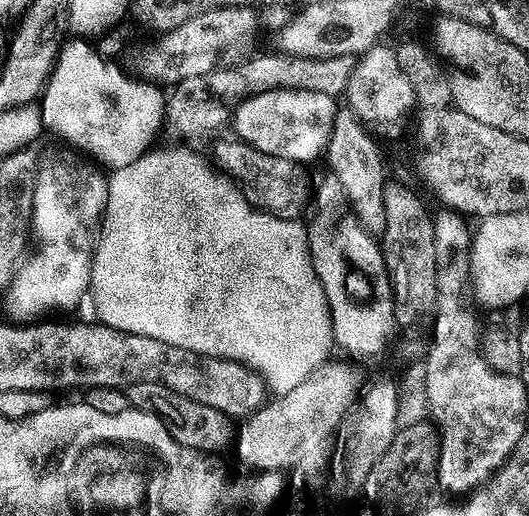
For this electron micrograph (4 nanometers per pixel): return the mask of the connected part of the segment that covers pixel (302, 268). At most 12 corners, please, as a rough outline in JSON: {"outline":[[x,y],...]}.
{"outline":[[196,153],[109,173],[89,303],[290,392],[336,348],[306,224]]}

